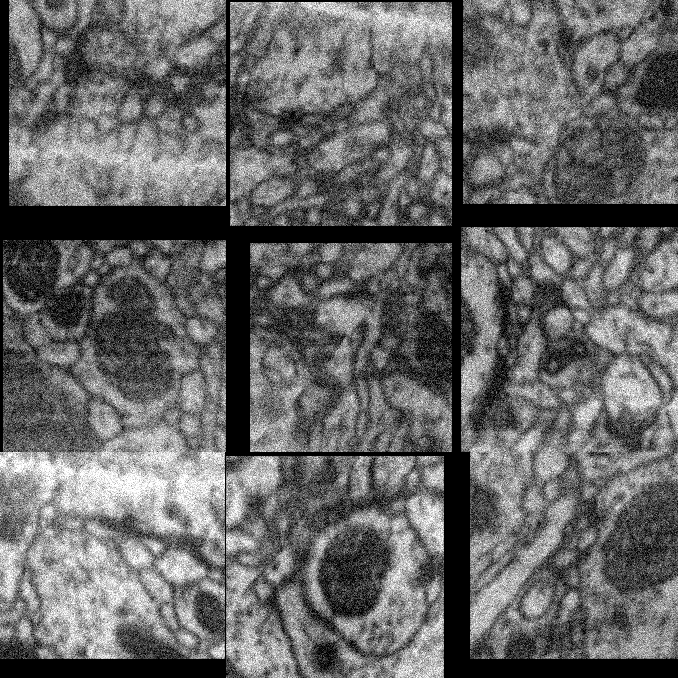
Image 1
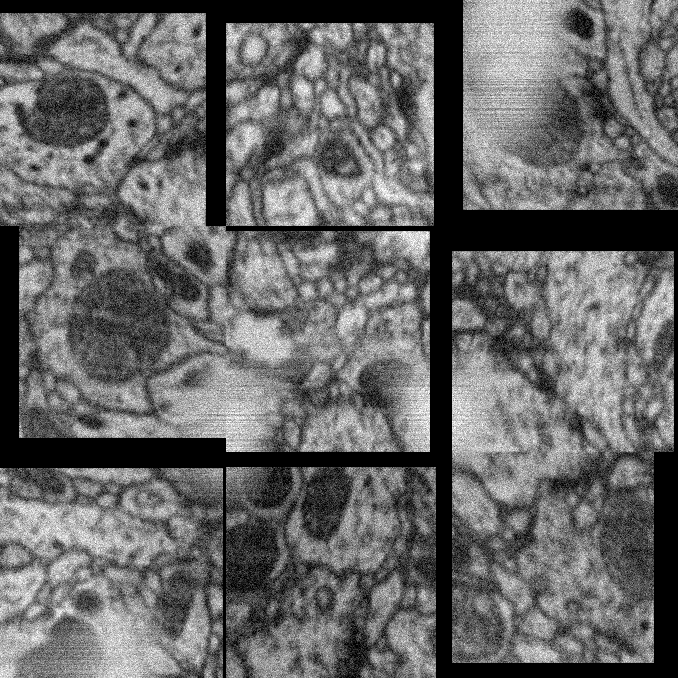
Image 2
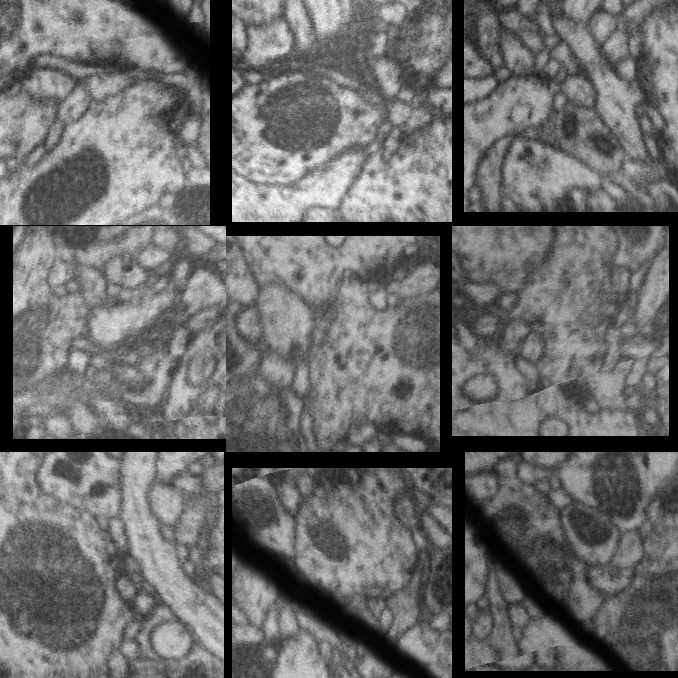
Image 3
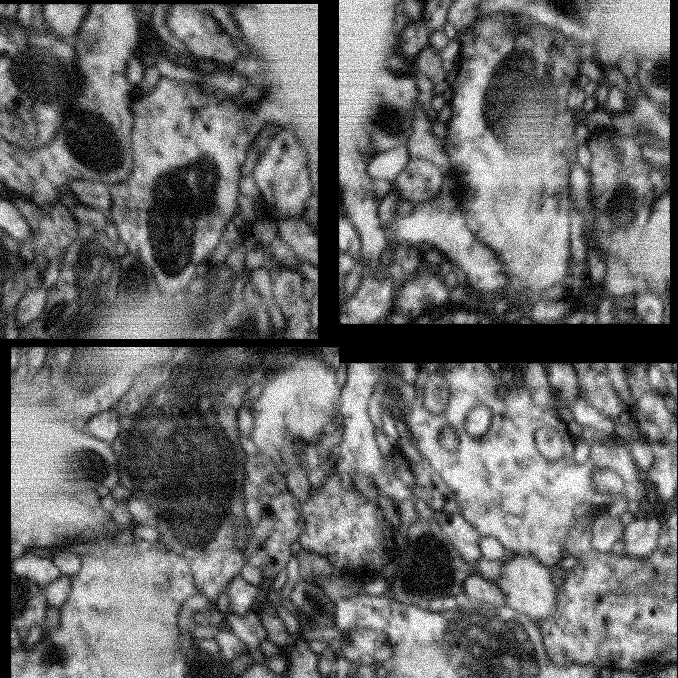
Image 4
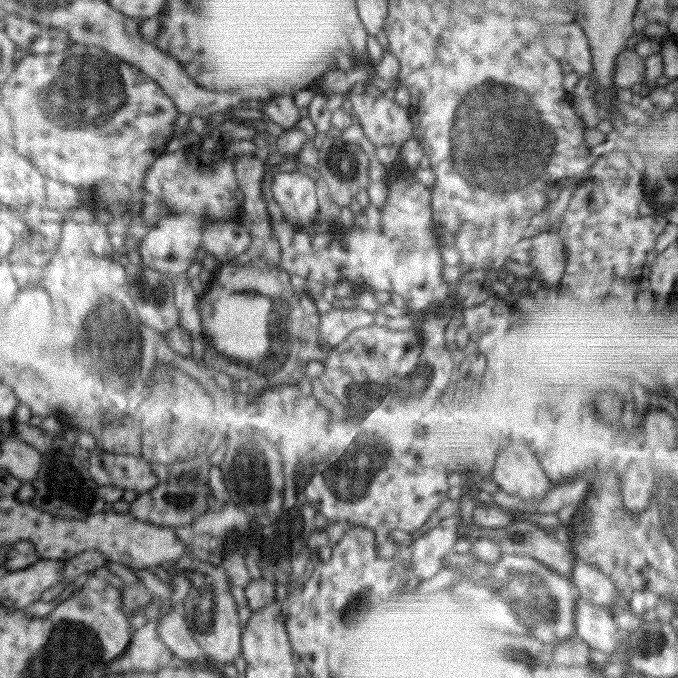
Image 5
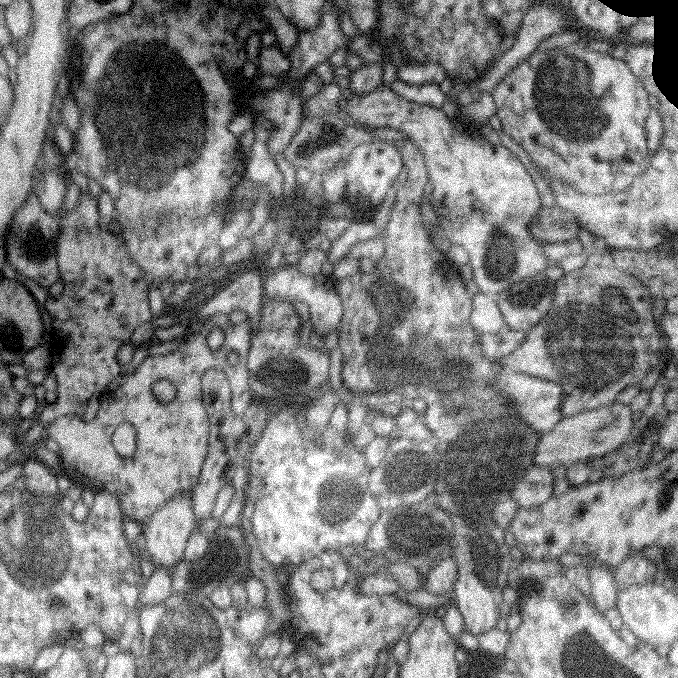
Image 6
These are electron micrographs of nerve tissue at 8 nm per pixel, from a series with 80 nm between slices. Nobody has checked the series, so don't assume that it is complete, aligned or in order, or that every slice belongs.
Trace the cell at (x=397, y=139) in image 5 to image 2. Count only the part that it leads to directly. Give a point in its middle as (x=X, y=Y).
(x=371, y=108)

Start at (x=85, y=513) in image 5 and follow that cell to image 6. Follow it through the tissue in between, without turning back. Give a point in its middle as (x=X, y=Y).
(x=633, y=453)

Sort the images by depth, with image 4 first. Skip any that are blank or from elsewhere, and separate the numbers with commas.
4, 1, 3, 6, 2, 5

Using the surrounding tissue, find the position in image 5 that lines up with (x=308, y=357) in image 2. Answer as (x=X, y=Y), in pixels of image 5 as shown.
(x=279, y=350)

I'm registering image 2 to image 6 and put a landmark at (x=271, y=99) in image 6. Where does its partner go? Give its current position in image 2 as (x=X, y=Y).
(x=381, y=104)

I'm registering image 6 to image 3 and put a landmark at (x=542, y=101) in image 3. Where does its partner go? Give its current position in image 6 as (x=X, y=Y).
(x=354, y=108)

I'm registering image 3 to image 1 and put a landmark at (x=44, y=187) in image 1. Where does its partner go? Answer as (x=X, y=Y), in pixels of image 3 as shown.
(x=614, y=430)

